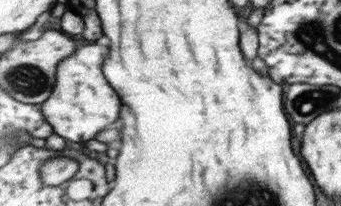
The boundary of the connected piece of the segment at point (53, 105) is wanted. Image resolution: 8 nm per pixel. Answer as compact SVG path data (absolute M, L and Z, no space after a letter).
M105 41L80 47L72 56L65 58L57 68L57 83L51 97L43 102L43 114L54 127L58 136L72 142L94 140L98 133L121 120L123 102L104 74L105 60L111 48Z

